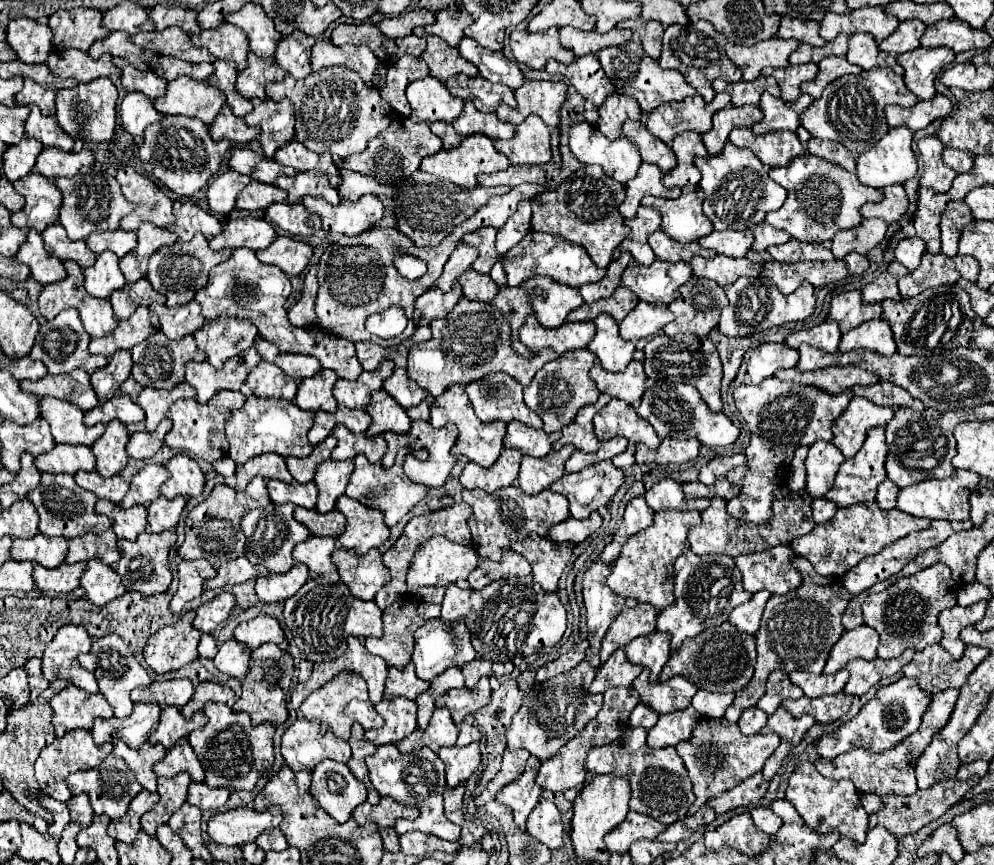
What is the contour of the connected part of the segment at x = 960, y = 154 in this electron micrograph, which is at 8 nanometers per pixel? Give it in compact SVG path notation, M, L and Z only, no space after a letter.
M945 146L943 150L943 160L947 166L951 166L957 174L965 174L973 168L973 156L969 152L957 150L957 148L949 148Z

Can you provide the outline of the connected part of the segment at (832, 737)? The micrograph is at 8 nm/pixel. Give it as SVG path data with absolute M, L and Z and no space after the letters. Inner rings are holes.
M901 678L895 684L889 686L881 686L875 694L873 700L869 700L855 718L851 718L849 722L841 724L833 734L825 734L821 740L815 742L819 756L823 758L835 758L843 752L849 752L853 748L865 746L865 748L873 748L875 752L893 748L895 744L899 744L903 738L907 738L909 734L913 734L919 724L923 714L927 712L931 704L931 694L923 688L917 686L915 680L911 678Z

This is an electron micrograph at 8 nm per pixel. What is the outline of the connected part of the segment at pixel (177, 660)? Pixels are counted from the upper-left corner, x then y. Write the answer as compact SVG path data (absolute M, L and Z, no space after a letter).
M191 610L175 626L165 626L157 634L149 636L143 656L153 672L165 674L197 658L197 642L201 634L193 628L193 620L195 612Z

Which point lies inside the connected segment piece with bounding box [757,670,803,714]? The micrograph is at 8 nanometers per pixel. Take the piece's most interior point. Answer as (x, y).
(779, 688)

